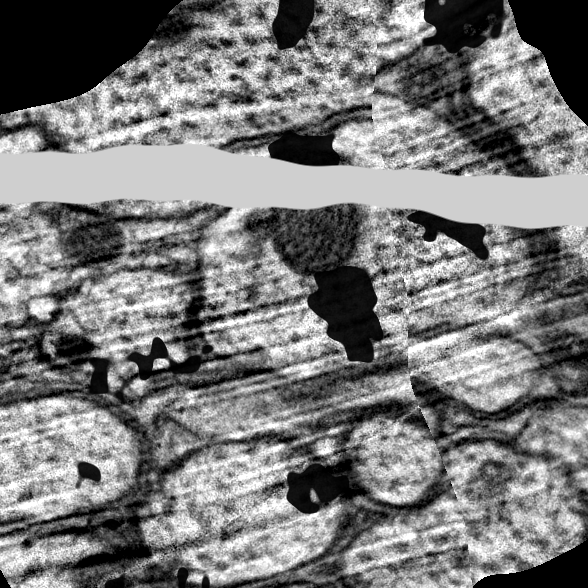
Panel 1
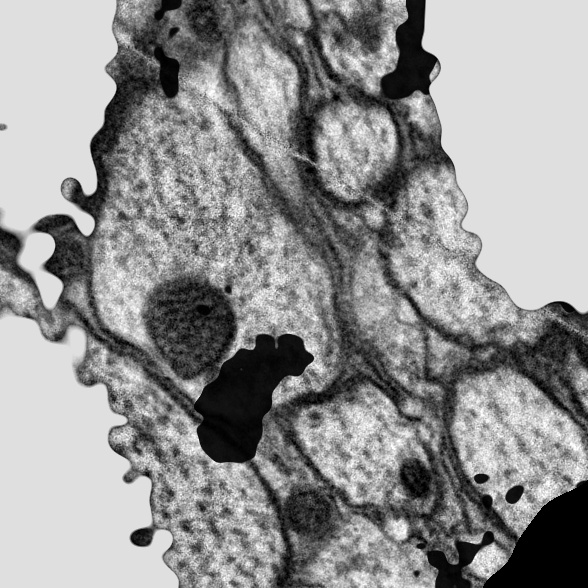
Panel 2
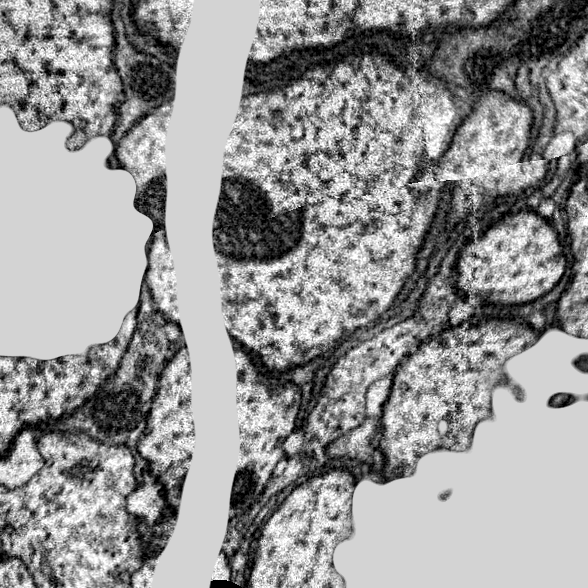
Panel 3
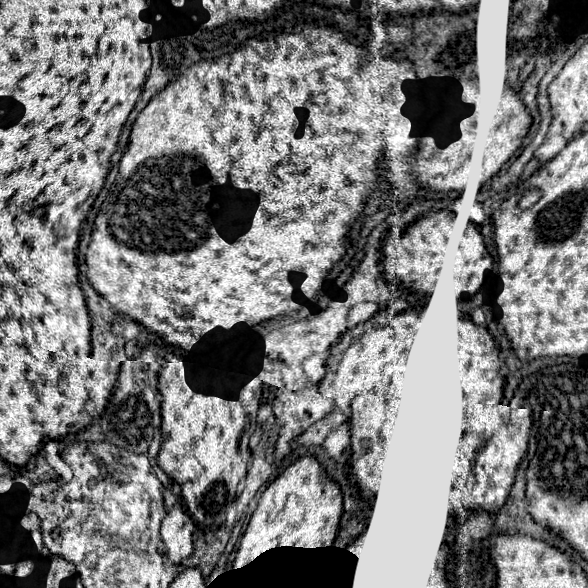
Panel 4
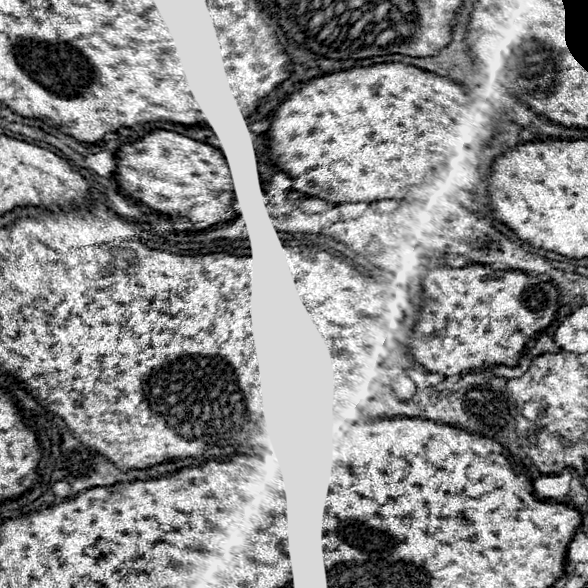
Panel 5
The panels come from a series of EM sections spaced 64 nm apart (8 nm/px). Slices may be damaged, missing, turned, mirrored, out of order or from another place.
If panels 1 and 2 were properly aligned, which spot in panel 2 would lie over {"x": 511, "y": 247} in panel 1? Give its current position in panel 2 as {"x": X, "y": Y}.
{"x": 142, "y": 125}

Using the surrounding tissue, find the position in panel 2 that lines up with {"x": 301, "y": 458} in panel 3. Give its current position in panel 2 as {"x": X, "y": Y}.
{"x": 423, "y": 405}

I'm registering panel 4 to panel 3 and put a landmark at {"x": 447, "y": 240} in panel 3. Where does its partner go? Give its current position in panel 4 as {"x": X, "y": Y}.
{"x": 367, "y": 233}

